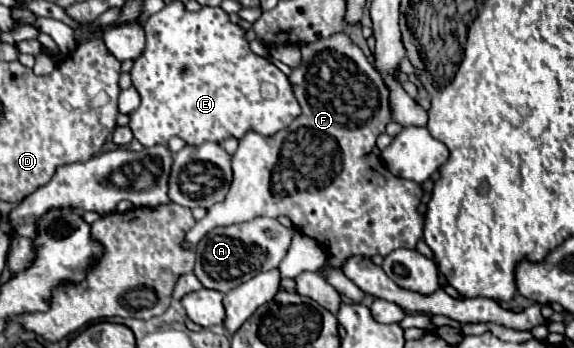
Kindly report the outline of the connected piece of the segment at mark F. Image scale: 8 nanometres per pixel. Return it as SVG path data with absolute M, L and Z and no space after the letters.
M334 33L326 39L306 43L300 47L300 51L302 63L292 69L288 81L292 85L294 97L302 107L302 113L292 121L288 129L282 129L270 137L256 131L248 131L240 139L240 145L232 155L234 181L228 191L228 197L222 203L212 205L208 209L208 215L186 233L186 243L196 245L214 227L244 223L260 215L286 215L300 233L314 237L322 247L326 247L326 265L332 269L342 269L352 255L362 255L370 259L372 255L384 257L398 247L414 249L416 243L422 239L424 229L424 217L418 213L422 189L414 181L394 177L384 167L380 157L372 153L378 135L384 133L386 123L392 119L390 91L382 75L376 71L376 67L372 67L362 49L346 33Z

